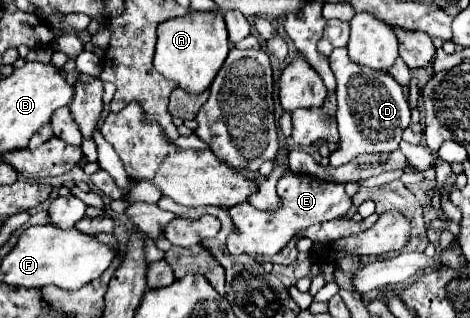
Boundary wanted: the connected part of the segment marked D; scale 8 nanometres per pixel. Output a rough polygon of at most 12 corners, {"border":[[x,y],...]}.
{"border":[[334,48],[340,146],[330,166],[396,150],[410,124],[388,72]]}

